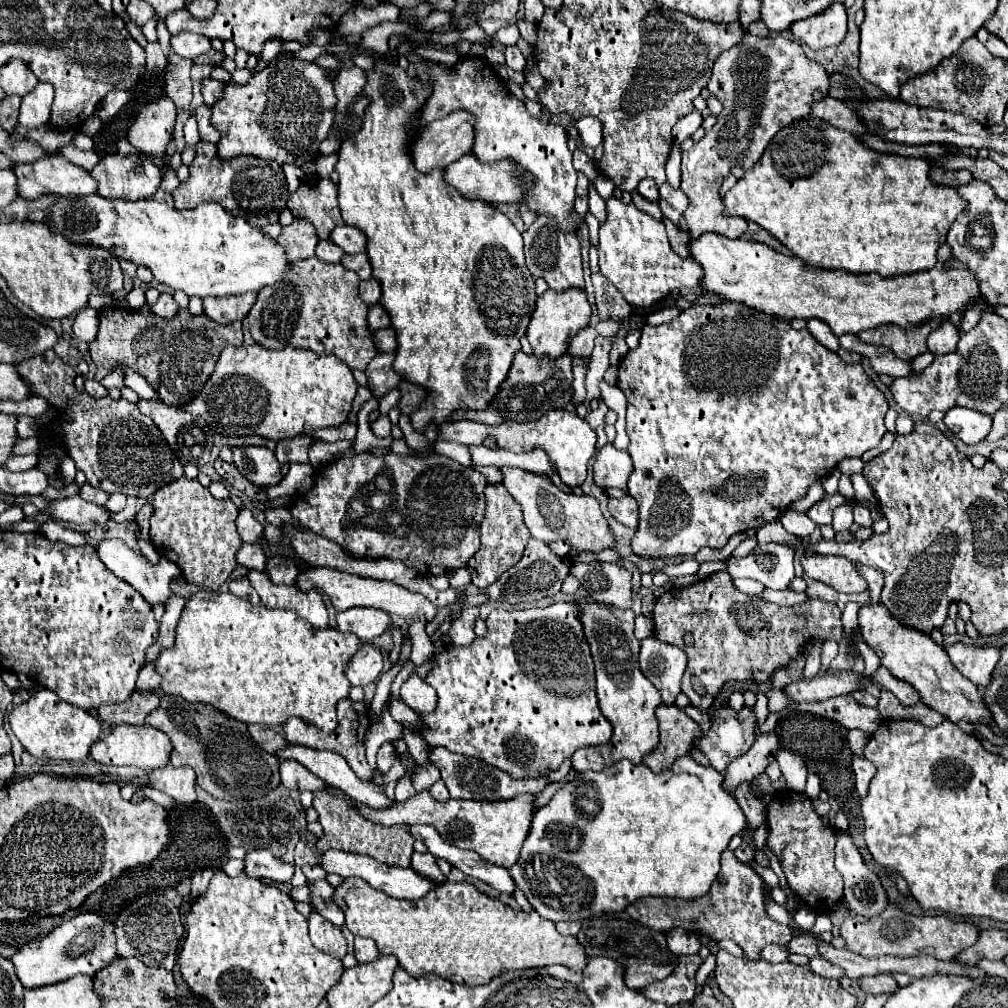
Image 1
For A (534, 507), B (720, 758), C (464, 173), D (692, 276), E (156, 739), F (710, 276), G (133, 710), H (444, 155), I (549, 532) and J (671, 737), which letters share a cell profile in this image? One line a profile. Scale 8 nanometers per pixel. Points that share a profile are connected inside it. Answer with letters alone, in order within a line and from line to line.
A I
B
C
D
E
F
G
H
J

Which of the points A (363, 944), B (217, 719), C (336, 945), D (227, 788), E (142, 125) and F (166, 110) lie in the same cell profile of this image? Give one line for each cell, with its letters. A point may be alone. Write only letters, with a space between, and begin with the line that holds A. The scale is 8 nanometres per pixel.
A
B D
C
E F

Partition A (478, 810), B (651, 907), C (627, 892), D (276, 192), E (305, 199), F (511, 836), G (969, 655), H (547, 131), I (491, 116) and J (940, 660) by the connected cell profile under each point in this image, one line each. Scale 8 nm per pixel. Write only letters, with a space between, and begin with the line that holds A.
A F
B
C
D
E
G
H I
J

